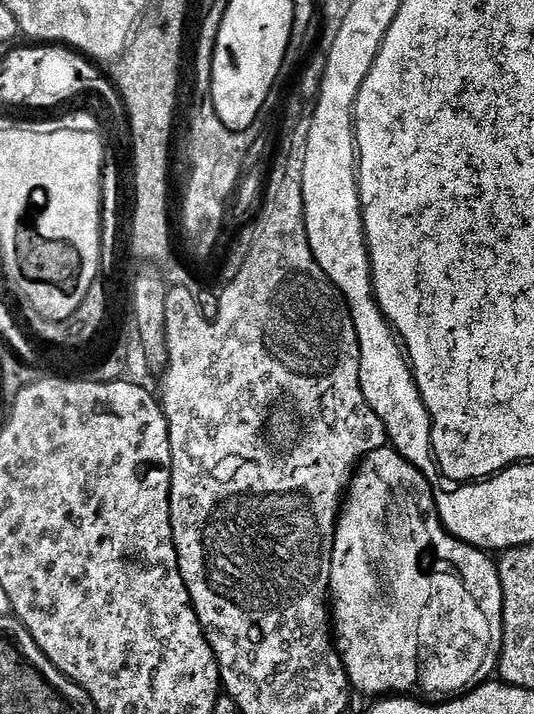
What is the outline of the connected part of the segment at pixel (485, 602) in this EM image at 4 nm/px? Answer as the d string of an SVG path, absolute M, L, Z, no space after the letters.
M385 446L374 450L370 455L365 456L360 461L358 467L355 469L354 475L346 489L346 499L342 504L342 511L339 513L336 521L336 540L332 544L332 569L330 570L330 616L334 621L334 643L336 651L340 654L340 660L344 664L344 671L348 673L348 683L357 693L363 694L368 698L384 698L389 694L420 694L416 692L425 692L425 697L428 698L448 698L453 694L463 694L473 686L479 685L481 682L487 681L488 676L497 671L500 667L500 655L497 654L496 648L502 650L503 646L503 590L500 585L500 569L495 559L491 560L487 551L479 548L473 548L472 545L464 543L462 540L457 540L447 528L440 522L440 511L436 508L436 499L432 493L432 484L422 475L419 470L412 465L401 452L396 451L391 446Z

